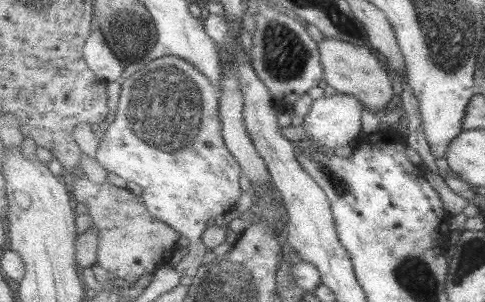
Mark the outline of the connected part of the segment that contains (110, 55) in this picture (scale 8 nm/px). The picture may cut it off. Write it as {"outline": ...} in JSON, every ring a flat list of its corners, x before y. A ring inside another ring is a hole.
{"outline":[[96,28,85,44,85,60,96,76,101,79,110,82,122,81,127,64,116,56,106,37]]}

